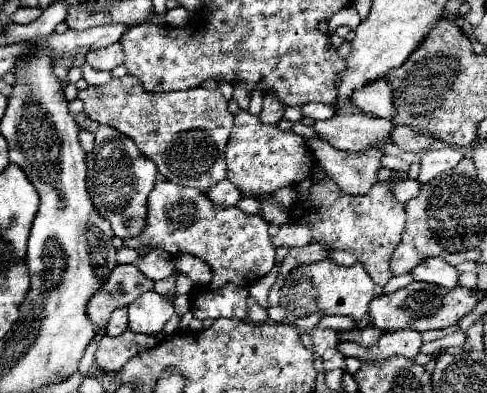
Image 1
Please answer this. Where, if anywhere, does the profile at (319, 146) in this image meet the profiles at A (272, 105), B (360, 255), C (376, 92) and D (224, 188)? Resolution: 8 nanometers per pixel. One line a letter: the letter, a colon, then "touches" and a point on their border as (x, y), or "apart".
A: apart
B: touches (347, 192)
C: apart
D: apart

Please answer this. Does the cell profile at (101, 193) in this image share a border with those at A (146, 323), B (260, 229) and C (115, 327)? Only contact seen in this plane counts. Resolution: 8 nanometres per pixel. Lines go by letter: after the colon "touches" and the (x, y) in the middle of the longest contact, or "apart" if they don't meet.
A: apart
B: touches (147, 210)
C: apart

